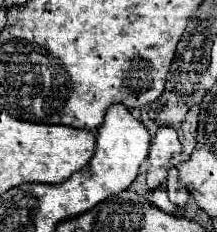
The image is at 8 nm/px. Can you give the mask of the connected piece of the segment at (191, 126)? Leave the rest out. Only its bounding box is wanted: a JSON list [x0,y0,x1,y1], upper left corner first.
[177,105,199,155]

